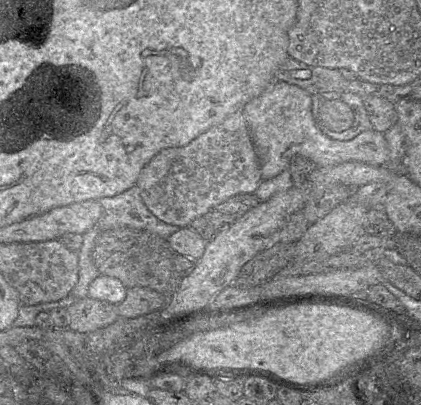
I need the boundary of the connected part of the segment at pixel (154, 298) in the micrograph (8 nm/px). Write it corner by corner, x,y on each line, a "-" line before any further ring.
147,287
128,288
125,299
117,305
118,315
125,318
137,318
157,312
164,307
168,298

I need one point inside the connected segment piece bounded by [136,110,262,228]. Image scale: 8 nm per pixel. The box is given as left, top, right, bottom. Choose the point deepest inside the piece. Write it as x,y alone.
179,184

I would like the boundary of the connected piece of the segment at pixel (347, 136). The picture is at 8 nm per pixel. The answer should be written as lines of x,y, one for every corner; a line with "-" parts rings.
351,92
312,95
312,115
322,133
334,140
348,141
374,129
364,98

